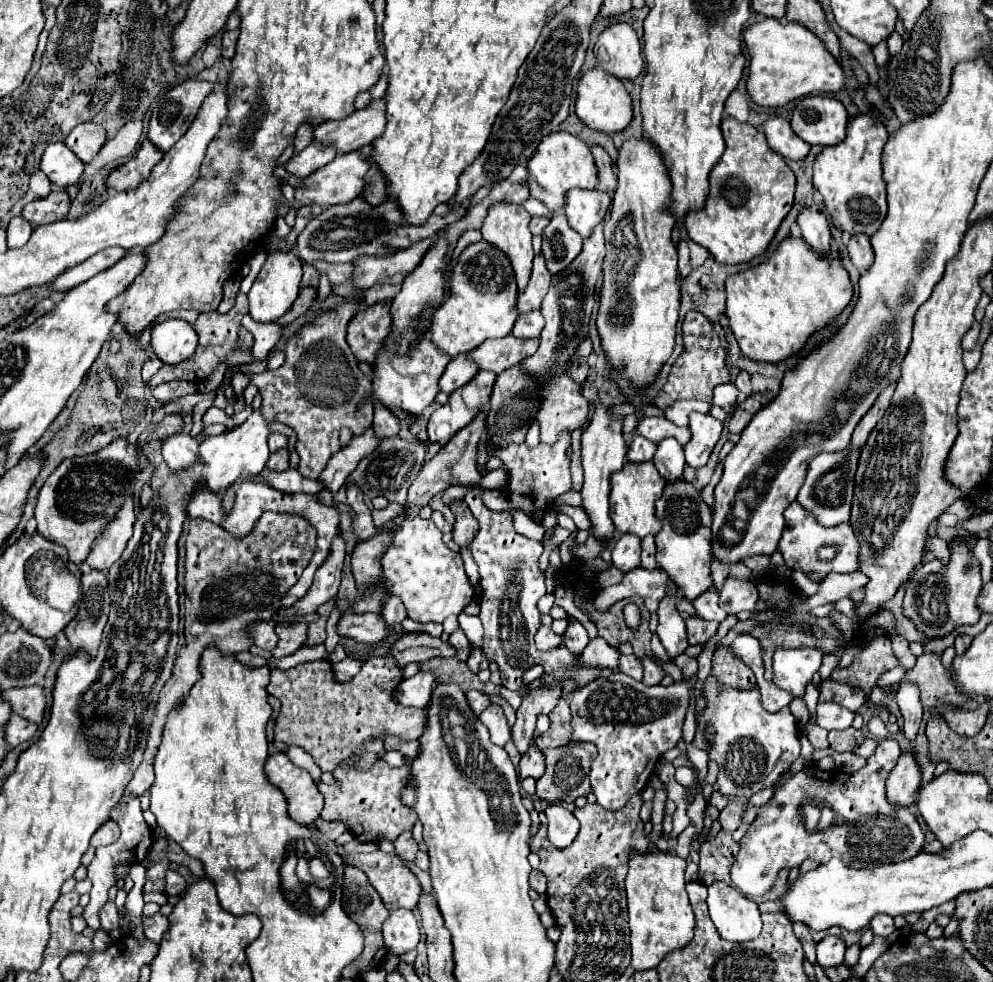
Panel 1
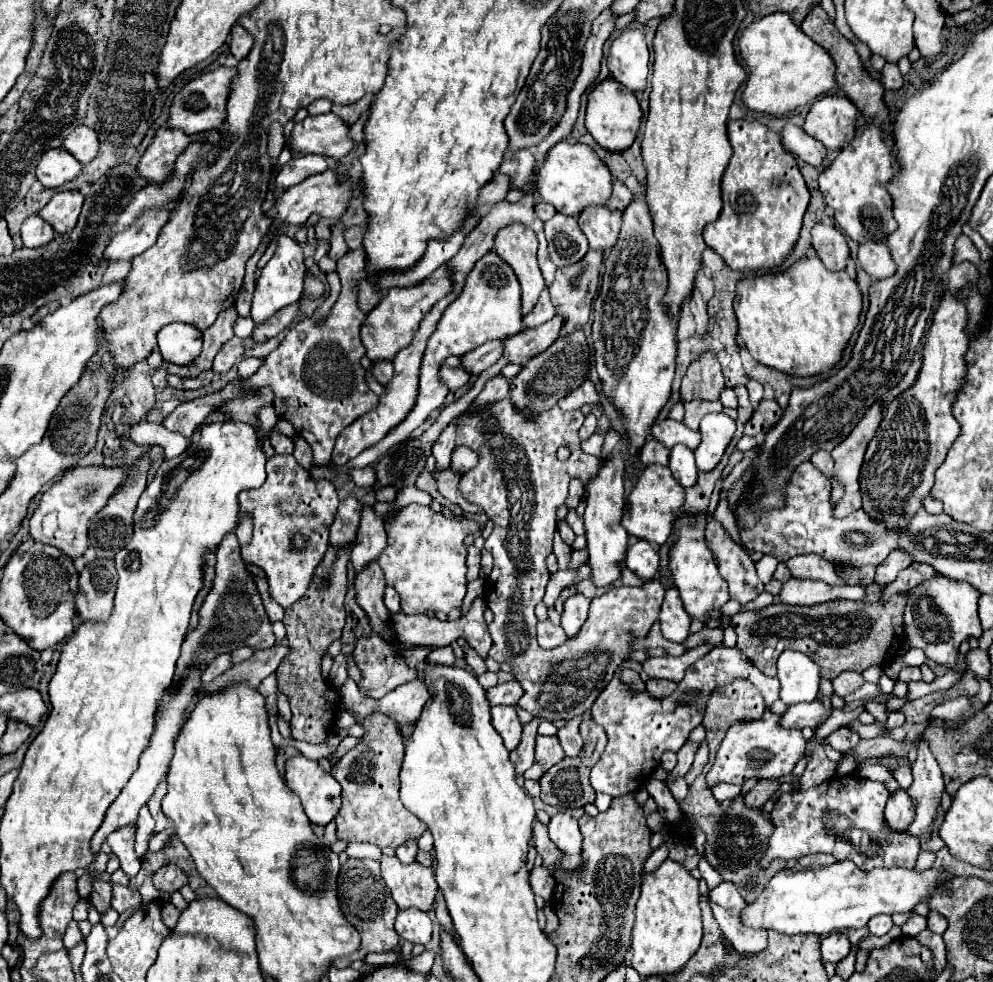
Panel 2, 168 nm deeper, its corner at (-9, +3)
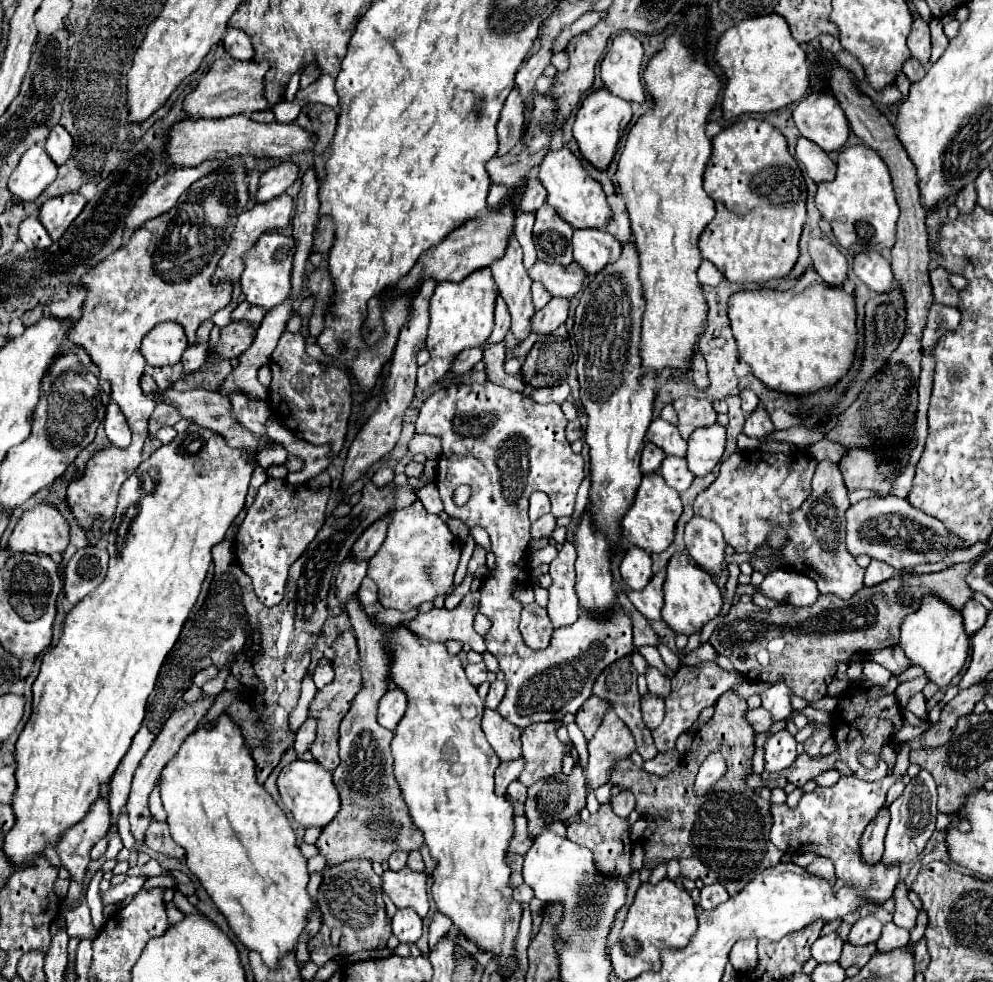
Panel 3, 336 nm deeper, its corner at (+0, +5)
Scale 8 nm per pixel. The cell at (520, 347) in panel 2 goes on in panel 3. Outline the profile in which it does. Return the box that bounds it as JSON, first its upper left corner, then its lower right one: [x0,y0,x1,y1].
[533,297,569,335]

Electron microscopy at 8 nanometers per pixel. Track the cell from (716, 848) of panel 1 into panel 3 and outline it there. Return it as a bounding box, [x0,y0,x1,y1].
[609,691,783,895]

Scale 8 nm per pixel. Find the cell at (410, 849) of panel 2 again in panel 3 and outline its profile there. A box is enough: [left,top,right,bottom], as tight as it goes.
[389,851,407,871]

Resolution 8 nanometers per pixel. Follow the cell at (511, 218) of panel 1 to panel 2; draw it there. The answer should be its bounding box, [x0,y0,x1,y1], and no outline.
[494,223,544,313]

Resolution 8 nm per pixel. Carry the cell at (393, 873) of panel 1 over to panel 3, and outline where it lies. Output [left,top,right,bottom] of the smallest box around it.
[383,867,429,917]

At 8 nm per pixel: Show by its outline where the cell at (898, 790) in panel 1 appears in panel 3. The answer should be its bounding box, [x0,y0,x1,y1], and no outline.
[859,809,889,865]

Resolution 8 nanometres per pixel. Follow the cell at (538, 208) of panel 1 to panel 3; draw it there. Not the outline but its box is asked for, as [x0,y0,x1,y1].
[487,184,508,205]

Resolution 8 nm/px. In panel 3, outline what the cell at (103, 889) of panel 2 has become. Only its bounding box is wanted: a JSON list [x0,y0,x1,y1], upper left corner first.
[55,801,109,883]

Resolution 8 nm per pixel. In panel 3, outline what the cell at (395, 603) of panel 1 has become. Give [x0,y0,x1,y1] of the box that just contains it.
[357,577,377,607]

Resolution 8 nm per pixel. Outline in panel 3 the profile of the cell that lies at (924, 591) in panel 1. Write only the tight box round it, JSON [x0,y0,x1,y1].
[899,595,969,689]

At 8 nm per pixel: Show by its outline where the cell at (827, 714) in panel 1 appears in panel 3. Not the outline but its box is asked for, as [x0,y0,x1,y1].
[745,707,773,733]

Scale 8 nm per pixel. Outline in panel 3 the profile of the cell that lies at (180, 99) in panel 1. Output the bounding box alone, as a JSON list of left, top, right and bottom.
[183,55,271,119]

